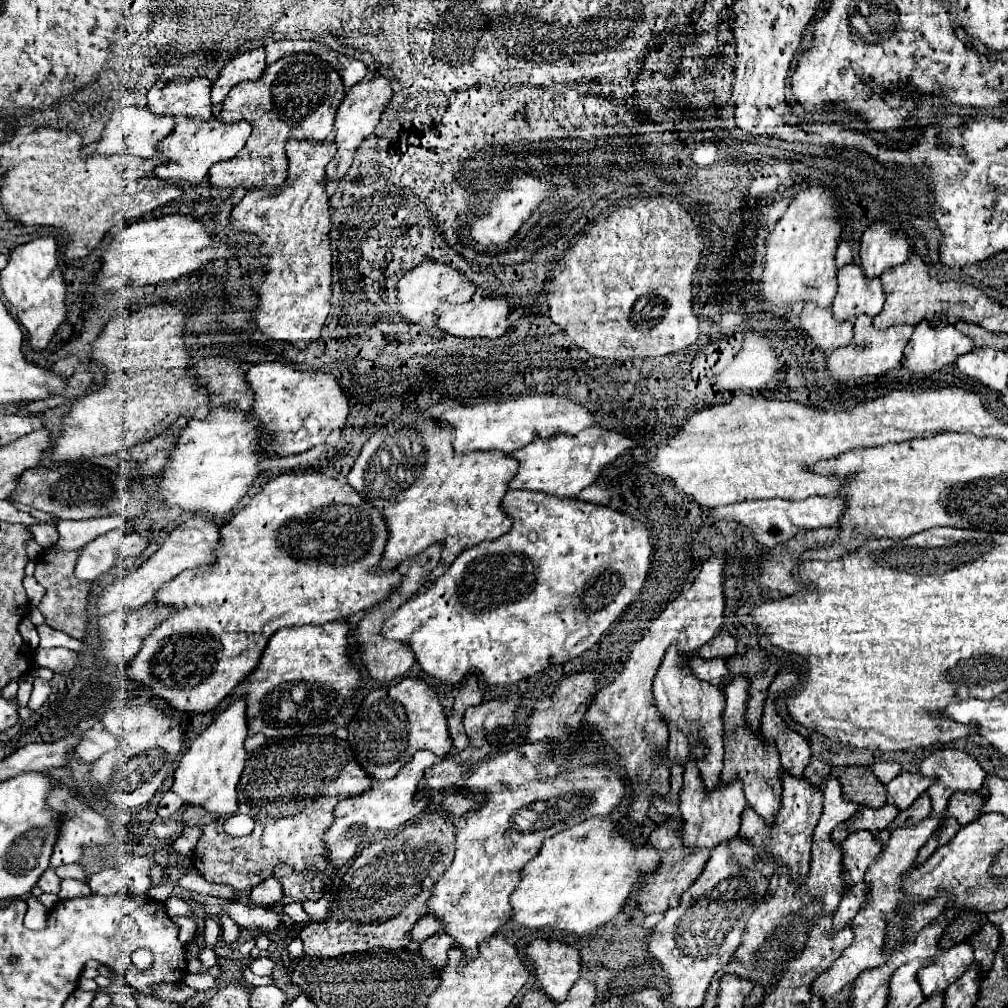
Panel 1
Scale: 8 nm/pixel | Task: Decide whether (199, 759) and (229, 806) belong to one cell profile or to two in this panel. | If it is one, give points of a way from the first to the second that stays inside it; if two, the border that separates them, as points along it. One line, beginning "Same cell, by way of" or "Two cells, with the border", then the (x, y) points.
Same cell, by way of (221, 798)

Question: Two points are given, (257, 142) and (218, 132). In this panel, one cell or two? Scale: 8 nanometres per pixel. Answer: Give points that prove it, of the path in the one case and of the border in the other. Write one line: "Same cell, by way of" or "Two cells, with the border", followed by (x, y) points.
Two cells, with the border (208, 171), (212, 168), (212, 165), (229, 161), (236, 157), (244, 148), (251, 133), (251, 125), (247, 121), (229, 124), (220, 121), (217, 115)

